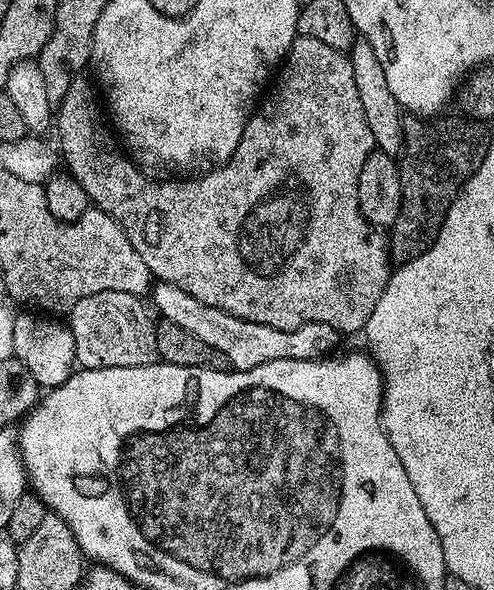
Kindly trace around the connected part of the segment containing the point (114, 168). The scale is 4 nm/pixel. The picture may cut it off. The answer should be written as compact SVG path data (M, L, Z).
M297 35L296 41L290 46L283 60L284 65L276 76L276 85L273 86L272 93L264 101L263 99L259 101L258 107L244 123L242 138L234 154L226 163L209 168L203 174L184 179L158 179L141 171L118 147L113 133L111 131L108 133L104 129L104 120L100 117L100 104L96 101L96 92L92 89L91 79L88 81L73 78L62 102L55 109L54 133L56 132L57 138L60 139L58 152L63 163L64 160L68 163L67 171L80 183L82 190L86 190L89 201L101 212L110 214L110 218L119 222L126 238L130 238L134 250L142 254L142 262L150 266L153 277L157 281L178 286L178 290L190 294L190 298L198 298L198 302L206 302L206 306L214 306L226 314L234 314L234 318L242 318L246 322L262 322L262 326L274 326L278 330L294 330L310 322L322 322L326 326L335 328L340 334L356 332L359 328L361 331L367 329L370 314L374 314L374 306L378 306L378 298L382 298L382 290L388 284L390 275L388 236L381 229L373 226L358 206L358 174L362 174L362 162L366 162L368 155L376 148L374 134L370 134L366 114L362 114L358 86L354 86L354 70L345 53L334 50L334 46L326 46L326 42L318 42L318 38Z

